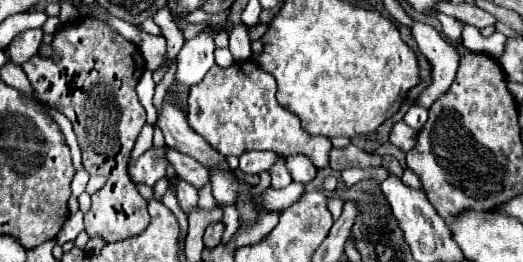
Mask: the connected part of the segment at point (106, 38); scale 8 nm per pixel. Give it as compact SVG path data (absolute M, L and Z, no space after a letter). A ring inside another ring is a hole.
M80 17L62 25L54 33L50 47L60 61L34 55L22 69L36 89L36 95L72 121L82 149L84 169L90 175L106 177L104 187L92 195L92 207L84 215L86 233L102 235L106 241L120 241L144 233L150 225L146 199L136 191L128 175L130 151L146 123L146 111L136 93L136 85L146 69L142 53L138 53L134 43L92 17Z

